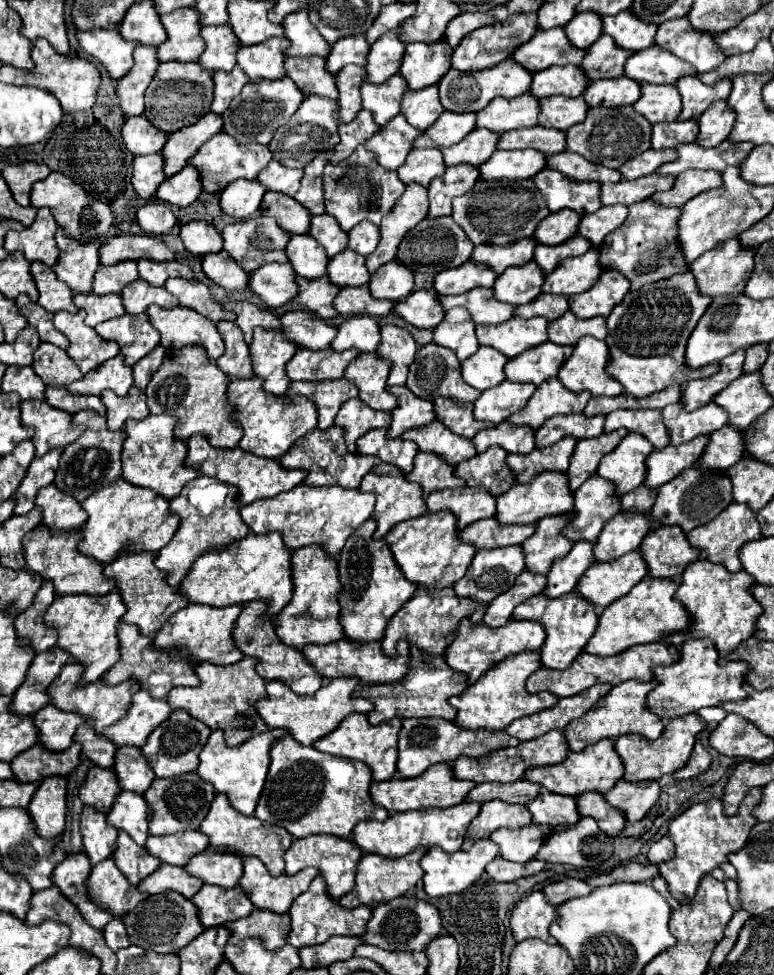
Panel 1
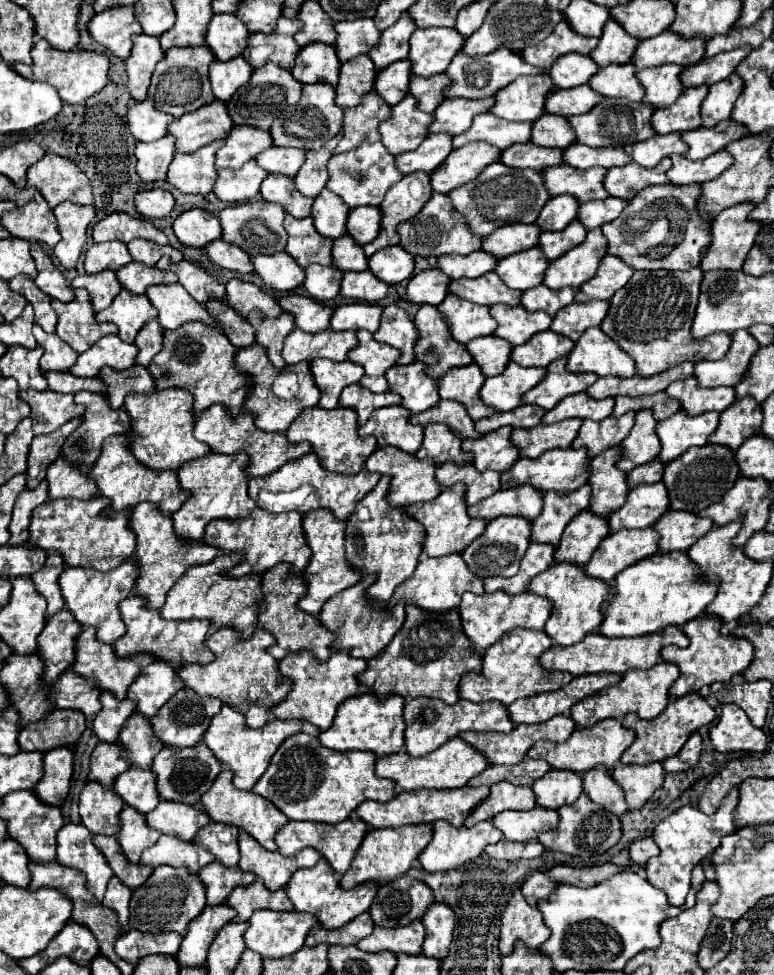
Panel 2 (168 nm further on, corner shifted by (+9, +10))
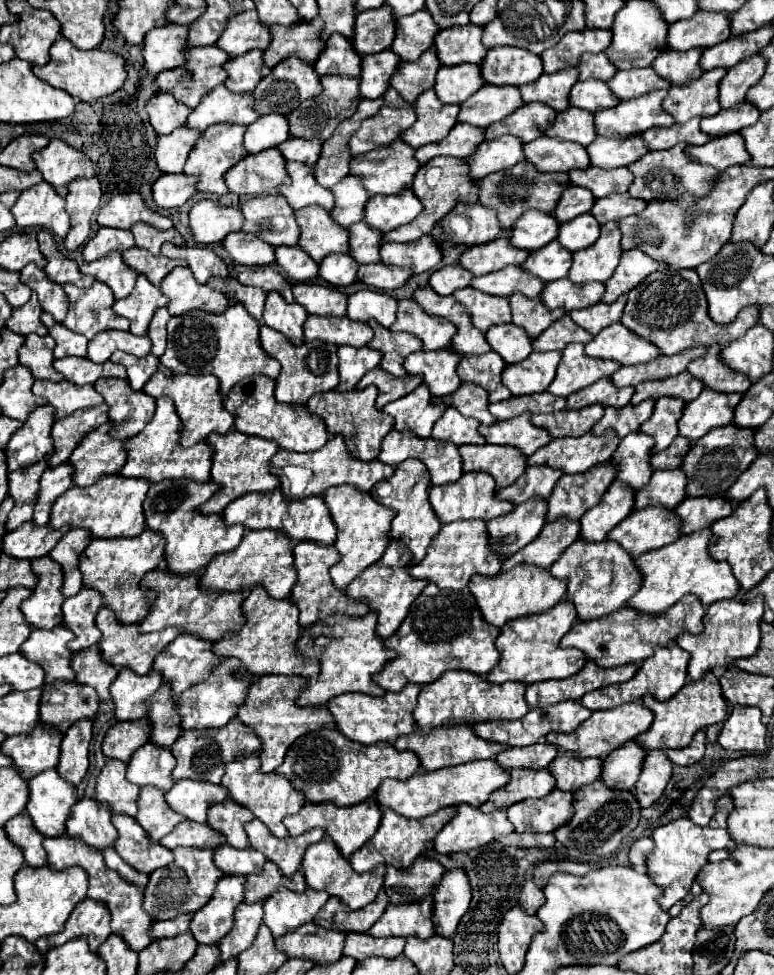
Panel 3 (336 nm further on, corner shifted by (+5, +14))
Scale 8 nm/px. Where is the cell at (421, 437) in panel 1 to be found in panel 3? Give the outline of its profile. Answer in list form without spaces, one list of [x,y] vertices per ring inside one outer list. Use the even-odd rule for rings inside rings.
[[[461,385],[453,393],[453,401],[449,405],[459,409],[465,417],[473,417],[483,425],[495,423],[495,417],[491,417],[489,409],[487,409],[487,405],[489,405],[487,391],[481,385]]]

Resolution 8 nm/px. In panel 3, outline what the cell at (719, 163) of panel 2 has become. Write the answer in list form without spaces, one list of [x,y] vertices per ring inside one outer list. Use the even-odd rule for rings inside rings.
[[[727,133],[727,137],[715,137],[705,145],[689,145],[687,155],[693,161],[711,165],[719,171],[731,165],[747,165],[747,161],[751,161],[751,155],[747,153],[743,137],[739,137],[739,133]]]

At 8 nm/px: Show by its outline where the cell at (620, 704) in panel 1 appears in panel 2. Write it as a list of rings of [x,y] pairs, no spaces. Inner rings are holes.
[[[659,661],[655,667],[647,669],[647,671],[627,671],[621,681],[617,685],[611,685],[607,689],[603,689],[601,693],[593,695],[591,697],[591,707],[589,705],[581,705],[575,703],[569,711],[569,715],[573,717],[575,721],[575,727],[577,729],[585,729],[585,727],[593,727],[597,725],[599,721],[603,719],[621,719],[625,717],[627,713],[637,713],[641,719],[649,721],[649,719],[655,719],[665,707],[667,707],[667,691],[669,687],[675,683],[675,679],[679,677],[679,669],[677,665],[673,663],[665,663],[665,661]]]

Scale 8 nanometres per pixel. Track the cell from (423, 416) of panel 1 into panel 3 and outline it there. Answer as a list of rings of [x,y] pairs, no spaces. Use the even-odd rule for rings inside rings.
[[[451,349],[419,351],[405,359],[405,369],[409,375],[423,375],[423,383],[429,387],[431,395],[443,397],[461,385],[457,375],[459,361],[461,355],[455,355]]]

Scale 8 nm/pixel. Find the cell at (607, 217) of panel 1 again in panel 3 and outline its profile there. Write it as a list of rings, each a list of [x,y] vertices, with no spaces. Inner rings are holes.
[[[629,193],[609,195],[609,197],[603,197],[603,199],[597,199],[595,201],[595,205],[591,209],[591,215],[601,225],[605,225],[607,221],[621,221],[627,215],[637,215],[645,207],[647,207],[647,201],[637,199],[637,197],[631,197]]]

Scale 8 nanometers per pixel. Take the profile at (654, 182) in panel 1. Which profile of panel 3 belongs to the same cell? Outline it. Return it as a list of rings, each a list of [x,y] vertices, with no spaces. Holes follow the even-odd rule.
[[[675,145],[665,151],[649,151],[639,161],[629,165],[629,171],[635,175],[635,181],[629,187],[629,193],[633,197],[651,201],[651,199],[679,199],[683,193],[691,193],[695,197],[705,197],[707,191],[711,191],[711,185],[715,185],[715,177],[719,177],[721,171],[711,169],[709,165],[699,165],[697,161],[689,161],[685,155],[687,145]]]

